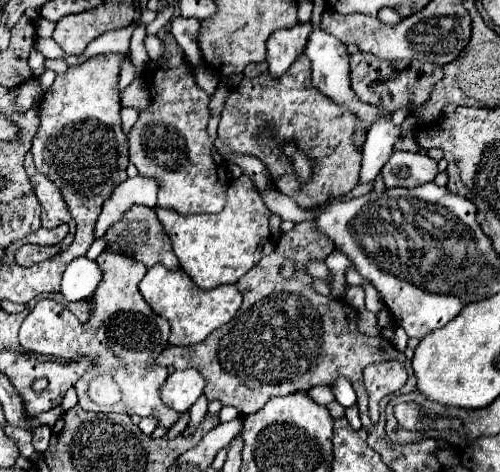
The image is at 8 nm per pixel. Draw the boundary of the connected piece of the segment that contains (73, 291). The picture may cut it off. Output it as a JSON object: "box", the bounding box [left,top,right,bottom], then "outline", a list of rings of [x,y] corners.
{"box":[60,256,102,302],"outline":[[[86,256],[76,258],[64,272],[60,294],[68,302],[78,302],[78,300],[88,300],[96,286],[102,280],[102,270],[94,260],[88,260]]]}

